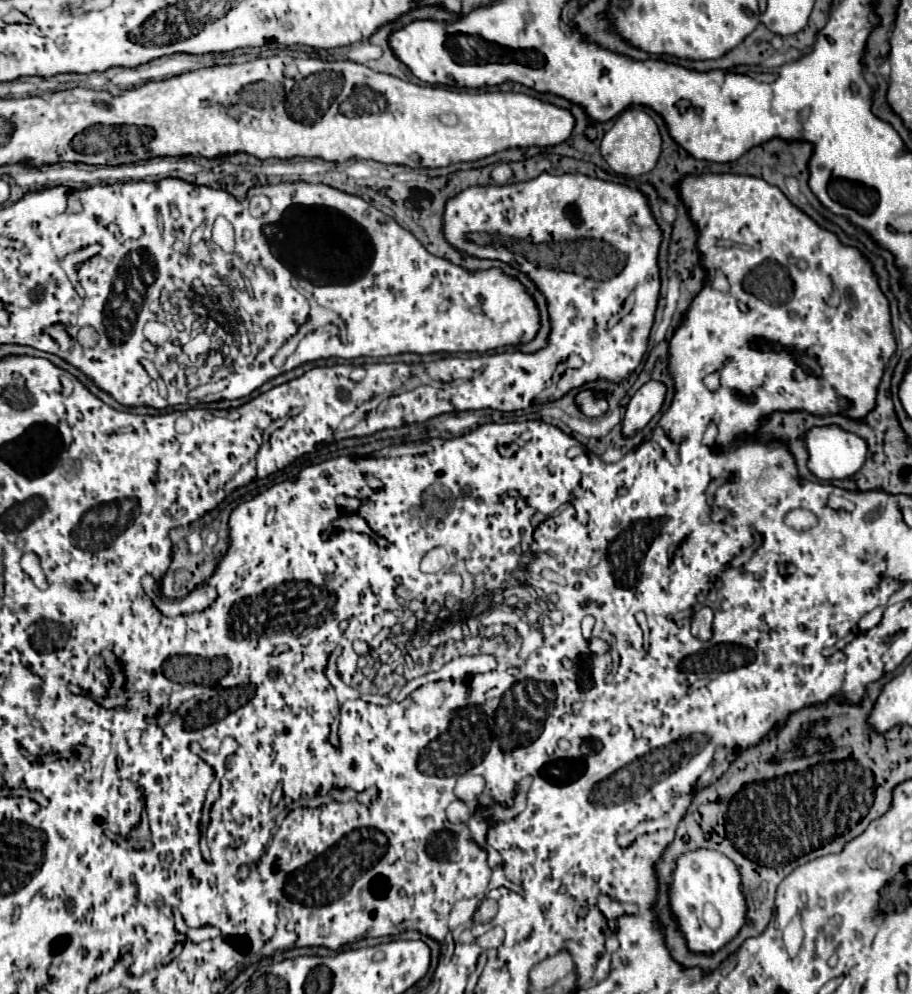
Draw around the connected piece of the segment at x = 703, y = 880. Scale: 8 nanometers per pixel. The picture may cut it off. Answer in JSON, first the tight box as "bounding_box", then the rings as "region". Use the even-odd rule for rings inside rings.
{"bounding_box":[671,849,745,953],"region":[[[699,849],[681,855],[677,861],[677,869],[673,873],[671,907],[681,923],[681,929],[687,937],[691,951],[713,953],[721,949],[727,941],[731,941],[739,933],[739,929],[745,923],[745,897],[741,893],[741,879],[733,861],[709,849]],[[705,903],[711,903],[721,917],[721,925],[717,929],[711,929],[703,921]]]}

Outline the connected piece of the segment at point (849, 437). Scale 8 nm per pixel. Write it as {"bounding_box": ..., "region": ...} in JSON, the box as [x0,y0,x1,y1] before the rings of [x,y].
{"bounding_box":[805,425,865,481],"region":[[[837,425],[815,427],[807,431],[805,441],[809,451],[809,469],[819,479],[829,481],[851,477],[865,463],[865,441]]]}

